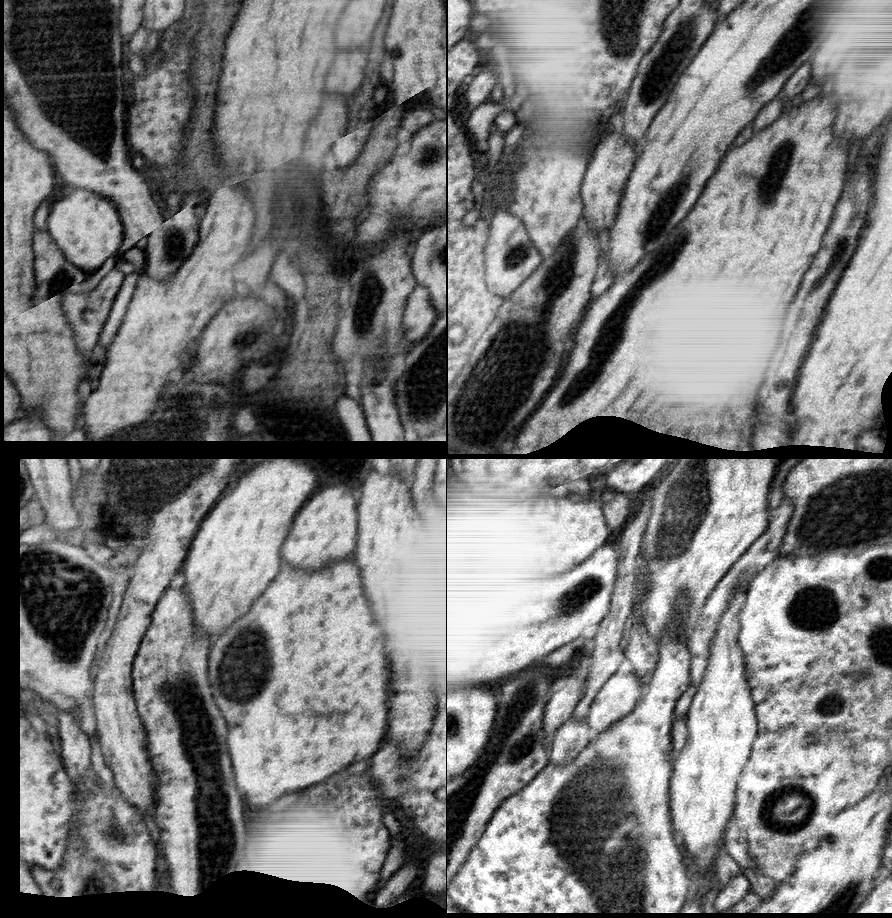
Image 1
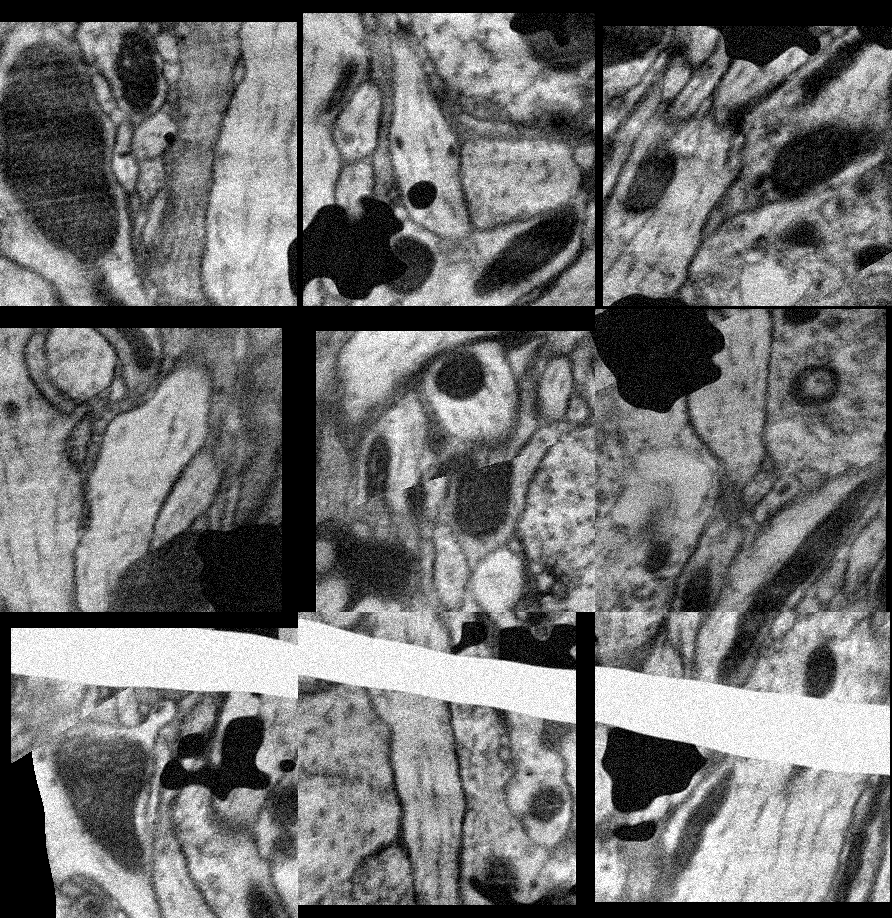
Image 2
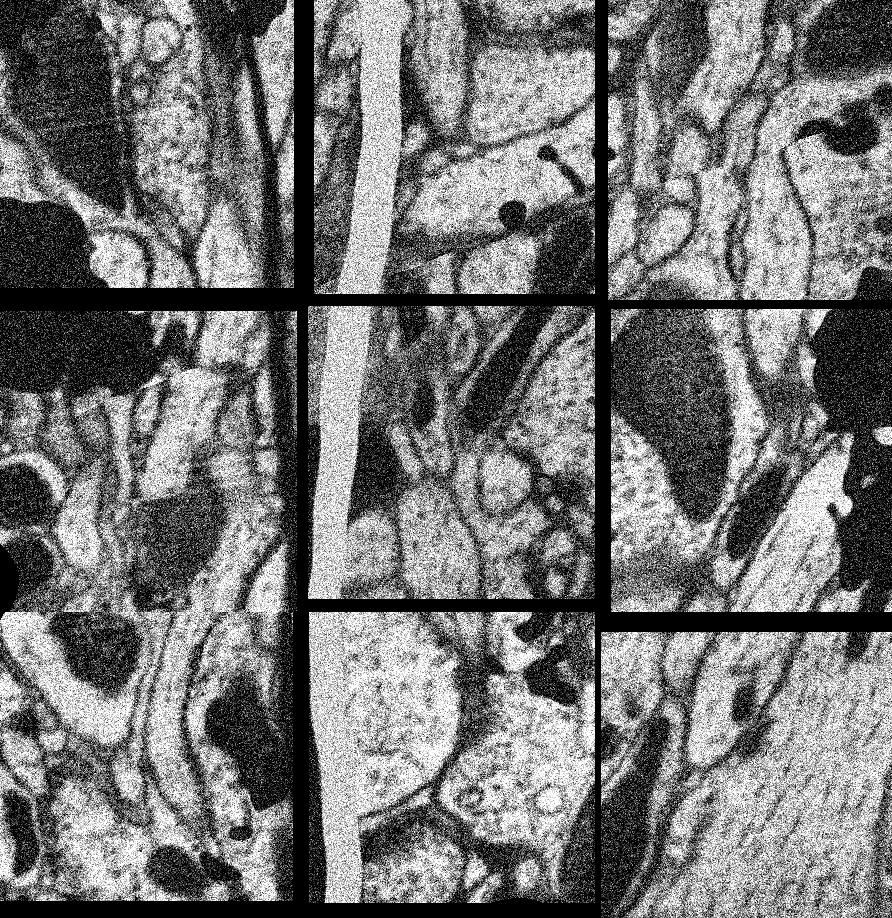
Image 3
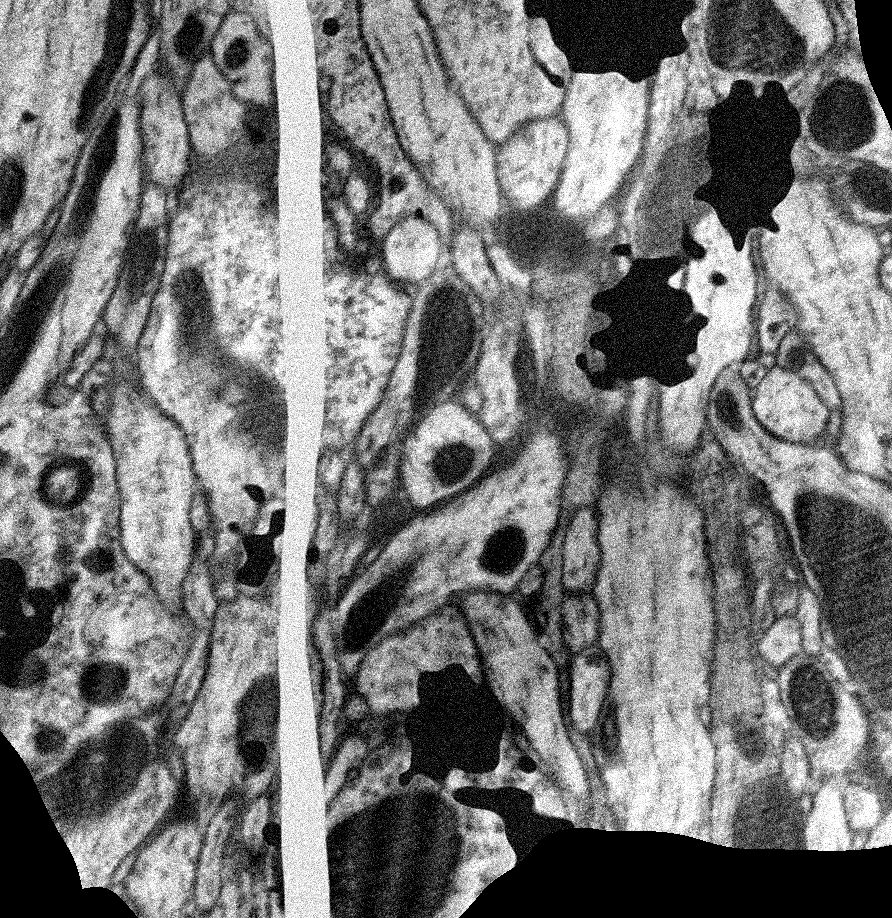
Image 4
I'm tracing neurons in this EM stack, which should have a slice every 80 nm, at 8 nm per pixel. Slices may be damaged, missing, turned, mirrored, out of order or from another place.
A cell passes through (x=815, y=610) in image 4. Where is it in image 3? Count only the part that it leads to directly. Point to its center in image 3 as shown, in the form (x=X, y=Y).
(x=130, y=25)

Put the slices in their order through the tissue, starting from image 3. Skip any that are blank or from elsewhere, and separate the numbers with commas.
3, 1, 4, 2

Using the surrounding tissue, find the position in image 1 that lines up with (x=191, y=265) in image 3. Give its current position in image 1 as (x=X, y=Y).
(x=197, y=209)

